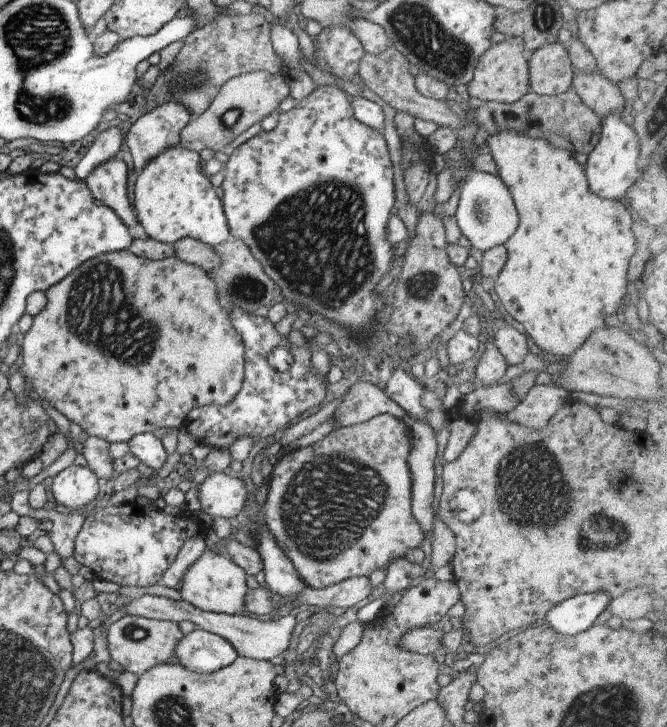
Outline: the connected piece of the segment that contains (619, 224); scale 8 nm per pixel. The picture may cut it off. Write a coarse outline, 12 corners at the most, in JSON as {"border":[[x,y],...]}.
{"border":[[482,141],[518,216],[494,292],[568,356],[626,292],[635,217],[570,152]]}

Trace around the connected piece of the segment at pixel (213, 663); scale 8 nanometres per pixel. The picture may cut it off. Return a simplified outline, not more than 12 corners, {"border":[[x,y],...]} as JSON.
{"border":[[194,628],[174,646],[183,668],[212,673],[237,651],[220,636]]}

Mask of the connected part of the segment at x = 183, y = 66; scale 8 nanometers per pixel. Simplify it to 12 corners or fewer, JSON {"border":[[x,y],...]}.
{"border":[[262,12],[193,29],[149,90],[145,113],[201,114],[230,78],[281,71]]}

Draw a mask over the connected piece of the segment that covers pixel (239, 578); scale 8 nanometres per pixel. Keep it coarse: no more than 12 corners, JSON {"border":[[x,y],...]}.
{"border":[[218,538],[180,576],[179,596],[195,608],[243,610],[245,573]]}

